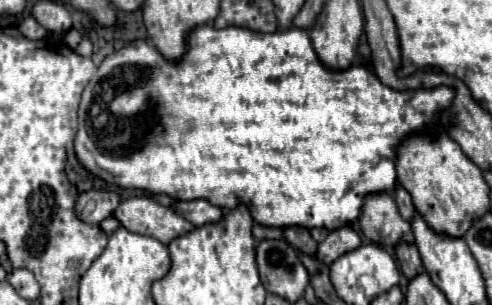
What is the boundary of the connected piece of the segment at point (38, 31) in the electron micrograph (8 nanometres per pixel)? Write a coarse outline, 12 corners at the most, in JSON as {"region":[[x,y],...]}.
{"region":[[33,16],[23,18],[19,30],[27,40],[43,40],[47,30]]}

